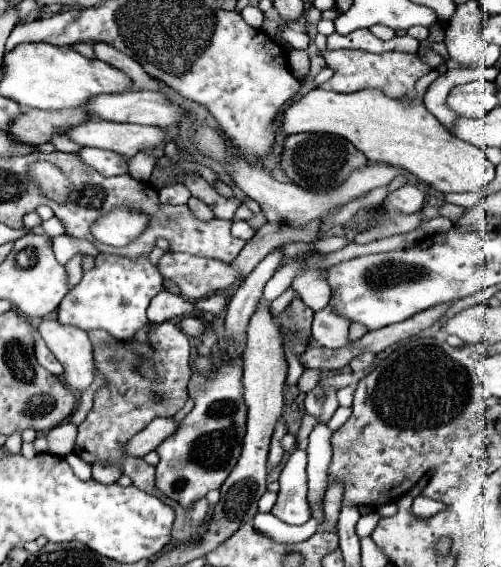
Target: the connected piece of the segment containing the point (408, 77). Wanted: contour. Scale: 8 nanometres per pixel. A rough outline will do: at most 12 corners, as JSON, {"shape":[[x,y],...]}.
{"shape":[[326,50],[320,88],[412,96],[432,70],[418,54]]}

